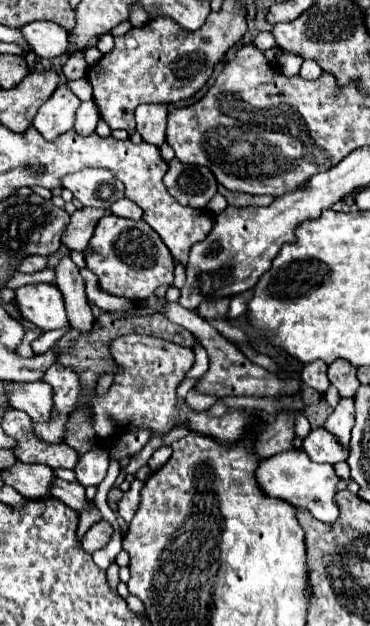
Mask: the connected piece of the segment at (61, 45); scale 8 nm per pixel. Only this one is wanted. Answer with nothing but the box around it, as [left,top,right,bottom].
[21,21,69,59]

